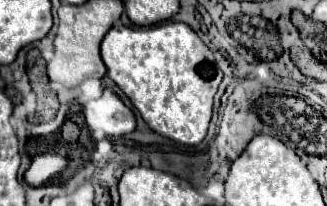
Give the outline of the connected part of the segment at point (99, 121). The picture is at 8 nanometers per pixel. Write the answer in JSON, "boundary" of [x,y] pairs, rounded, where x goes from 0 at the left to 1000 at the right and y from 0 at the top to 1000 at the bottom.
{"boundary":[[[333,427],[315,437],[309,476],[272,485],[254,553],[278,631],[309,631],[327,660],[382,660],[413,631],[413,553]]]}

